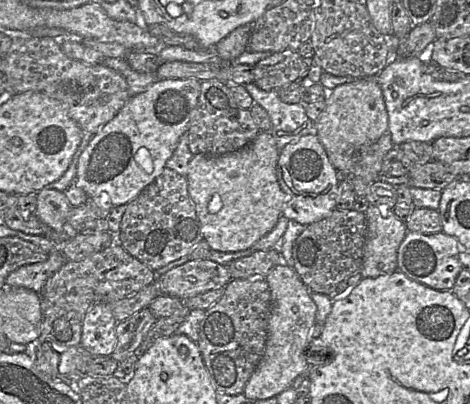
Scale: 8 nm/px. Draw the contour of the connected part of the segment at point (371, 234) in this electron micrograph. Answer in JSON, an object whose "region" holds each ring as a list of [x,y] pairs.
{"region":[[[369,205],[365,212],[367,237],[360,273],[363,278],[398,270],[398,249],[408,229],[392,210]]]}

